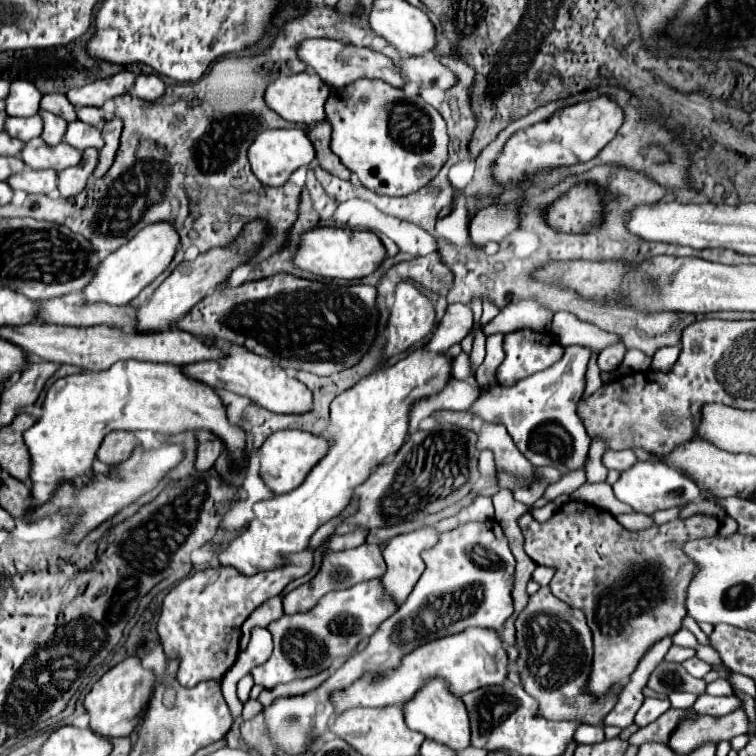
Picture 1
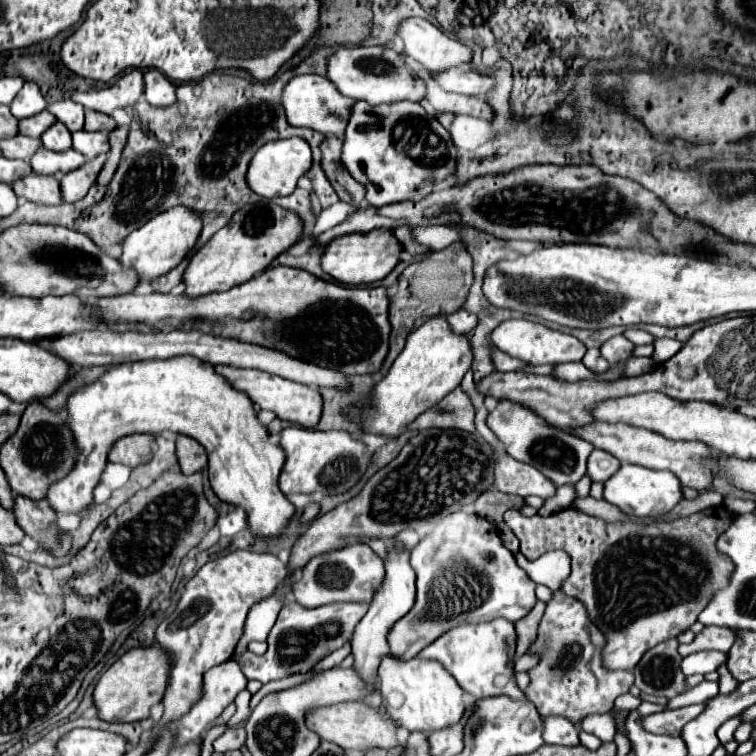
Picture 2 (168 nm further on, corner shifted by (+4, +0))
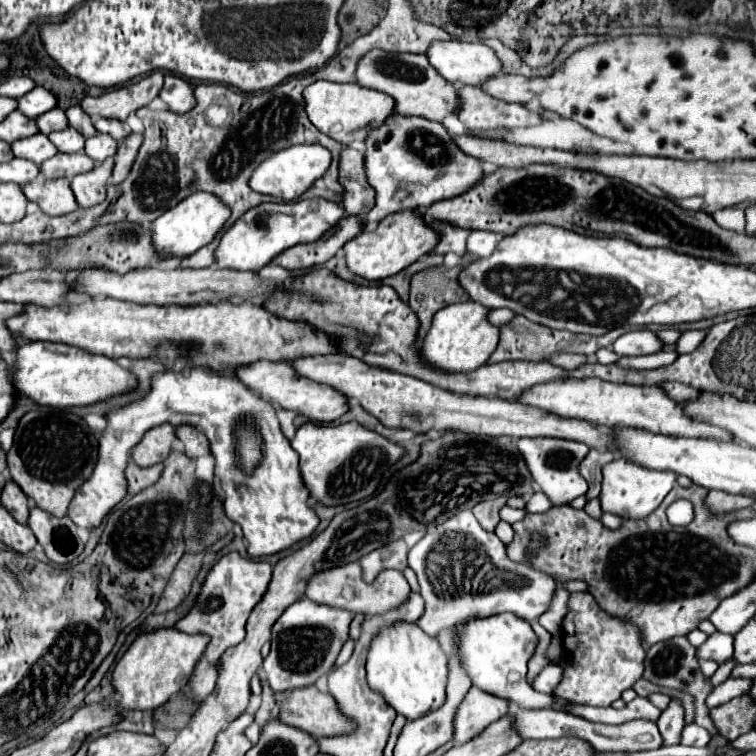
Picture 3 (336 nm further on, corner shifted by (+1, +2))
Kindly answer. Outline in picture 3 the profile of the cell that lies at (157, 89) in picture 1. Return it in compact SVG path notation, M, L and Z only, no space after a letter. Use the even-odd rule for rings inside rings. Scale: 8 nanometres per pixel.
M165 75L165 83L159 93L159 99L165 101L169 111L173 111L173 113L187 113L195 107L191 83L177 75Z

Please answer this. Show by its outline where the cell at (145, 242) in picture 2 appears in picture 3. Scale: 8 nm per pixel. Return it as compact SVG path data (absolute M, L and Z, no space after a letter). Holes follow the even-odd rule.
M205 191L189 195L187 199L183 199L181 203L177 203L175 207L171 207L169 211L165 211L161 217L157 217L153 221L151 243L153 243L157 257L183 259L183 257L193 255L197 249L201 249L203 245L213 241L213 237L223 227L223 223L227 221L229 215L231 215L231 211L227 209L227 205L223 205L215 195L205 193Z

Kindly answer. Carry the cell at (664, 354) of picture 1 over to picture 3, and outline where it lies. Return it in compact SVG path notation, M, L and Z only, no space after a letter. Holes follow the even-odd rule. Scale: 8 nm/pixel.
M687 331L687 333L683 333L683 335L679 337L679 341L675 343L675 351L677 351L679 355L691 353L691 351L703 341L703 337L705 337L705 331Z

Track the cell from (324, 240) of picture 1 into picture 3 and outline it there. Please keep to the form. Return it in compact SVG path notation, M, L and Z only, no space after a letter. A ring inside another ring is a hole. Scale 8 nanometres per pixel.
M399 211L385 217L375 229L369 229L343 245L347 269L367 281L381 281L385 277L397 275L421 255L429 253L437 245L437 233L431 231L423 219L415 217L411 211Z

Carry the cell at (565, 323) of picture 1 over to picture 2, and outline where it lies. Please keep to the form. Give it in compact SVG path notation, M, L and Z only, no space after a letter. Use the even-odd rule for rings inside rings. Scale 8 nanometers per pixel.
M626 329L624 333L634 345L648 345L654 341L654 337L648 333L648 331L642 331L642 329Z

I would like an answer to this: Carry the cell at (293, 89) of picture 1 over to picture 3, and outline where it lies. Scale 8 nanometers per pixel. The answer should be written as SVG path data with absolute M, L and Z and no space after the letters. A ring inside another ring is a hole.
M315 81L309 85L307 91L303 91L305 99L305 113L309 121L325 135L333 137L339 143L351 143L353 139L363 139L367 131L357 131L365 127L379 127L383 121L393 113L395 101L375 89L361 87L357 83L335 83L335 81Z

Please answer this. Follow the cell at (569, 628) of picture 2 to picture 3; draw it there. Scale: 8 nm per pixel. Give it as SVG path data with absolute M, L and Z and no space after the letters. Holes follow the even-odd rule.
M571 593L567 601L567 615L563 619L563 645L565 651L571 657L571 665L563 669L563 677L559 685L555 687L553 695L567 699L571 703L583 703L583 705L597 705L597 707L609 707L613 701L621 697L625 689L631 689L635 681L643 673L643 659L645 659L645 649L641 647L639 631L625 623L619 621L605 611L599 609L595 599L589 593Z

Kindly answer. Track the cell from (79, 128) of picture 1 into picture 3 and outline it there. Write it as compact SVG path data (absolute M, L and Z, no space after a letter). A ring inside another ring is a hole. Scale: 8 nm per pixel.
M95 133L93 137L85 139L85 153L97 163L101 163L109 155L115 155L115 151L117 151L117 143L111 139L111 135Z

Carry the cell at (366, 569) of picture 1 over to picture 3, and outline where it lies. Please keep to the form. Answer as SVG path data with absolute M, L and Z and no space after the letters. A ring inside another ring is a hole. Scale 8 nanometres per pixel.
M359 561L335 567L335 569L325 569L319 571L315 575L311 575L311 579L307 581L307 589L305 589L305 597L315 601L315 603L325 603L331 607L341 607L341 609L349 609L353 613L363 613L363 615L377 615L377 613L385 613L387 609L395 609L399 607L407 595L409 595L409 583L403 577L401 571L397 569L383 569L371 583L367 583L363 579L363 567Z

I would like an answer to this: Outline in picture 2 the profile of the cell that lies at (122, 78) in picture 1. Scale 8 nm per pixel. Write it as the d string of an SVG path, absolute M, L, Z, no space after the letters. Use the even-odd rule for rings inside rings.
M134 69L128 75L116 79L116 83L106 89L74 93L72 101L80 103L84 109L112 115L112 111L118 107L134 105L142 97L142 93L144 93L144 73L140 69Z

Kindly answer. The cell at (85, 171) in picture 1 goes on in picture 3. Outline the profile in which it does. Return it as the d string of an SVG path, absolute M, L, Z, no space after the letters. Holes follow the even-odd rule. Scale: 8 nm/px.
M107 157L103 163L97 163L91 173L81 173L71 179L71 191L81 207L93 207L105 199L105 187L111 177L113 157Z

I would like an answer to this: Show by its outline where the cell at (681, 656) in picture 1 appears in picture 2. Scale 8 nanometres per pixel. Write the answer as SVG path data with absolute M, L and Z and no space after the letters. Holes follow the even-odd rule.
M704 627L702 633L696 635L696 639L688 645L680 645L680 655L686 657L690 653L696 651L704 651L704 649L718 649L718 651L730 651L732 643L736 641L736 633L734 629L726 629L726 627Z

